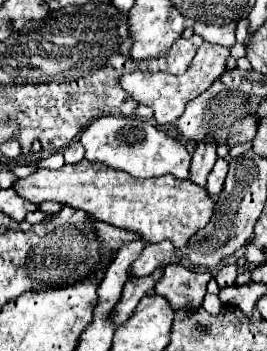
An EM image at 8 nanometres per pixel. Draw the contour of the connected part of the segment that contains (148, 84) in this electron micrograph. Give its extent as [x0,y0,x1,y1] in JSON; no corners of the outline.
[120,42,230,124]

